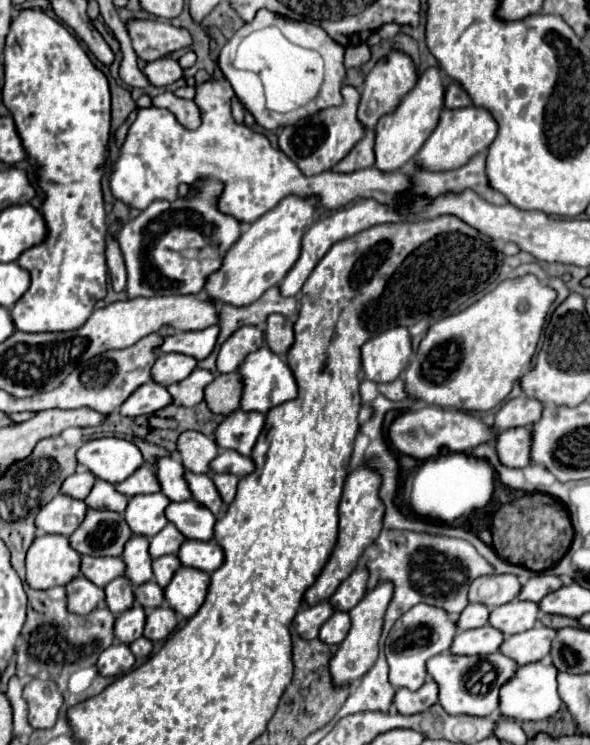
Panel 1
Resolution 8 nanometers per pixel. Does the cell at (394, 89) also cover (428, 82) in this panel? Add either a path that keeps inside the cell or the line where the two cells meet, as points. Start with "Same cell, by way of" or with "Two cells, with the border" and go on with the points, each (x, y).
Two cells, with the border (375, 128), (381, 116), (393, 112), (397, 104), (401, 102), (401, 98), (417, 84), (420, 73)

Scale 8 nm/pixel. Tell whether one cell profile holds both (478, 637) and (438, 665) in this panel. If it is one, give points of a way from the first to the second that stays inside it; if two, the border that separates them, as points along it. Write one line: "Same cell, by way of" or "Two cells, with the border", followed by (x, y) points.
Two cells, with the border (450, 651), (450, 653), (456, 655), (467, 656), (486, 656), (487, 654), (492, 654), (500, 651)

